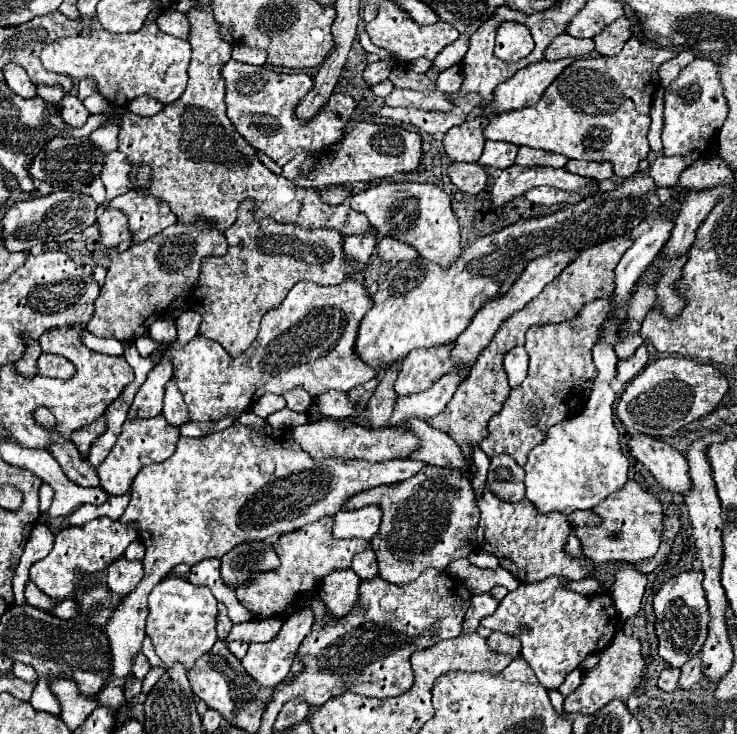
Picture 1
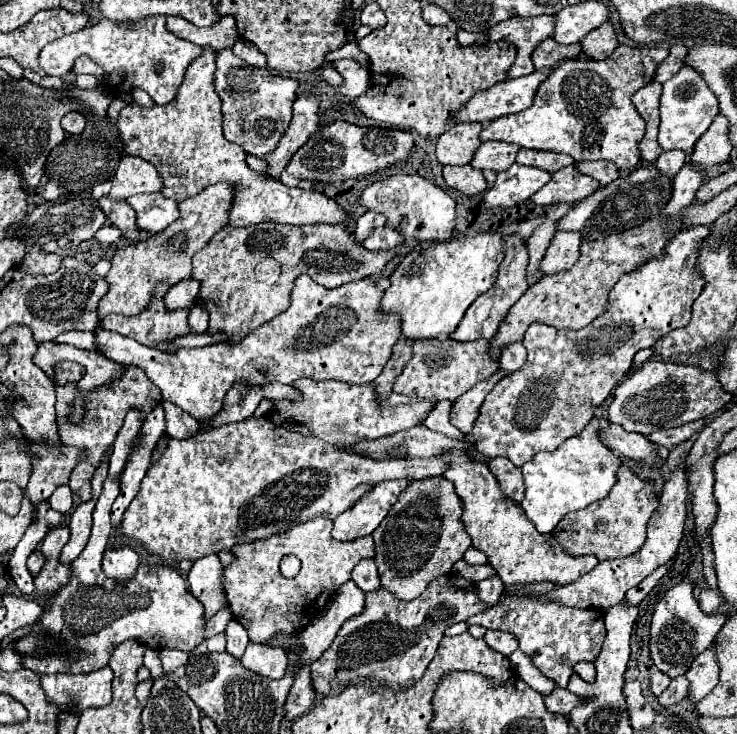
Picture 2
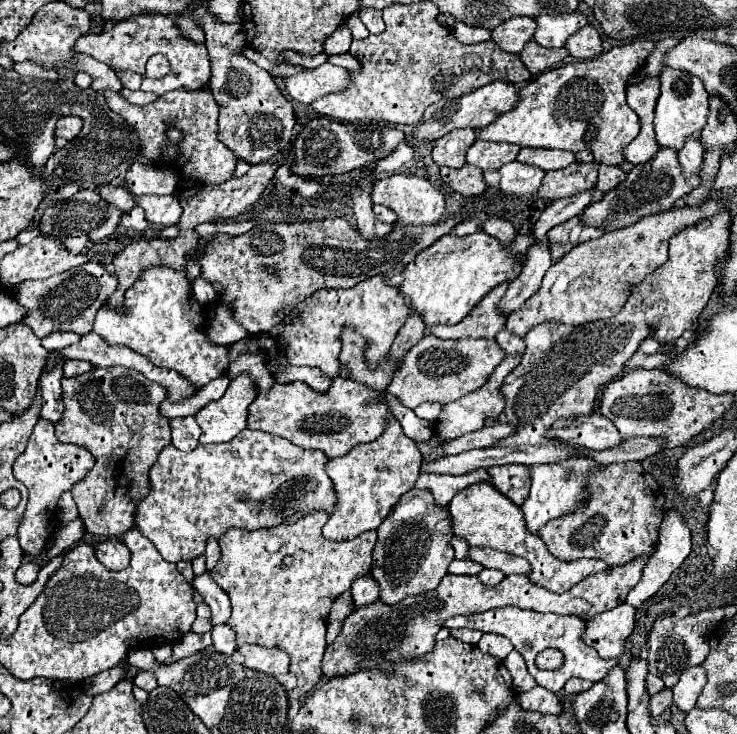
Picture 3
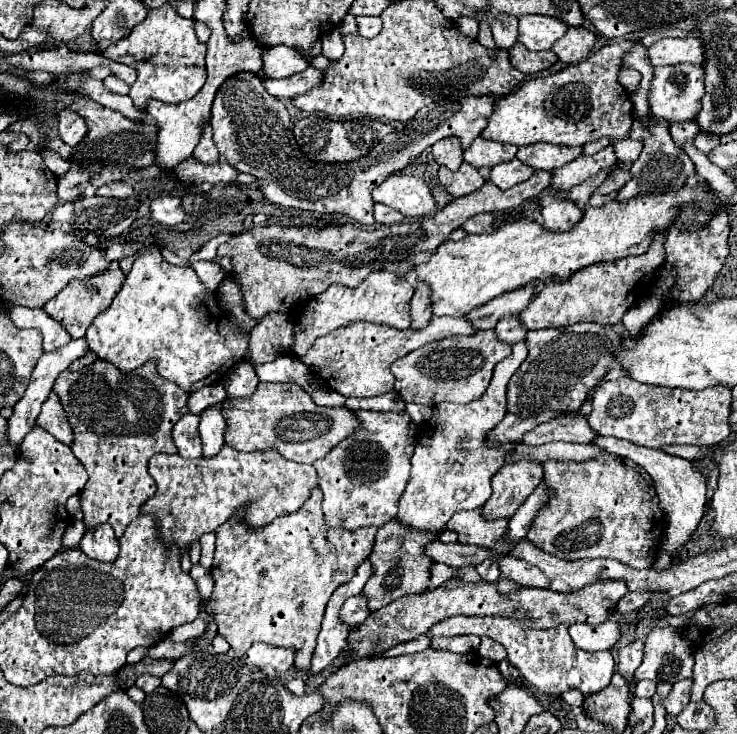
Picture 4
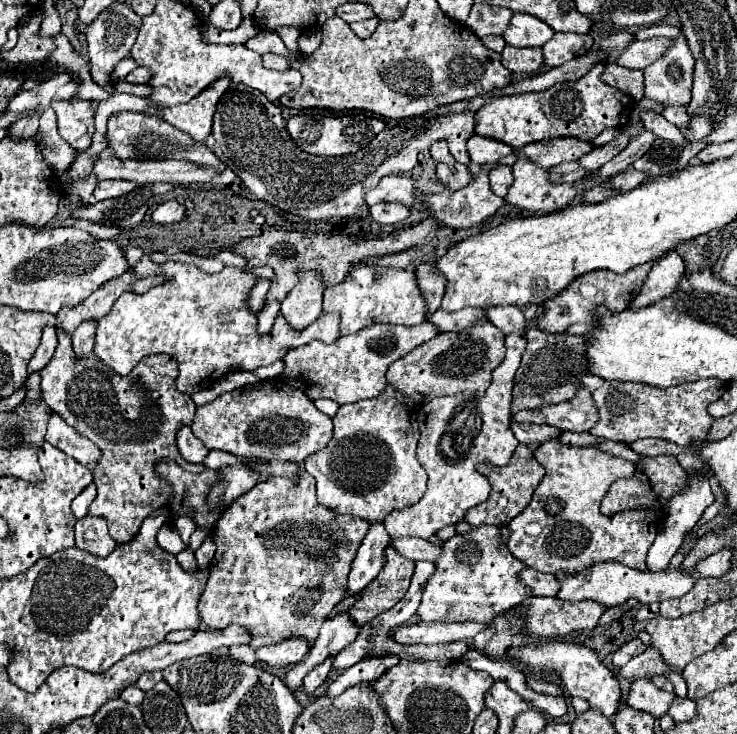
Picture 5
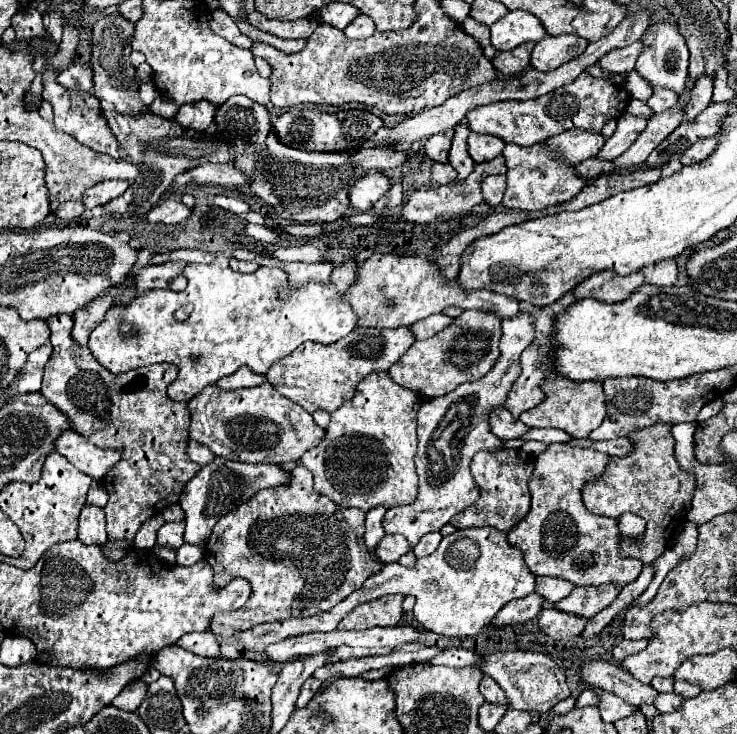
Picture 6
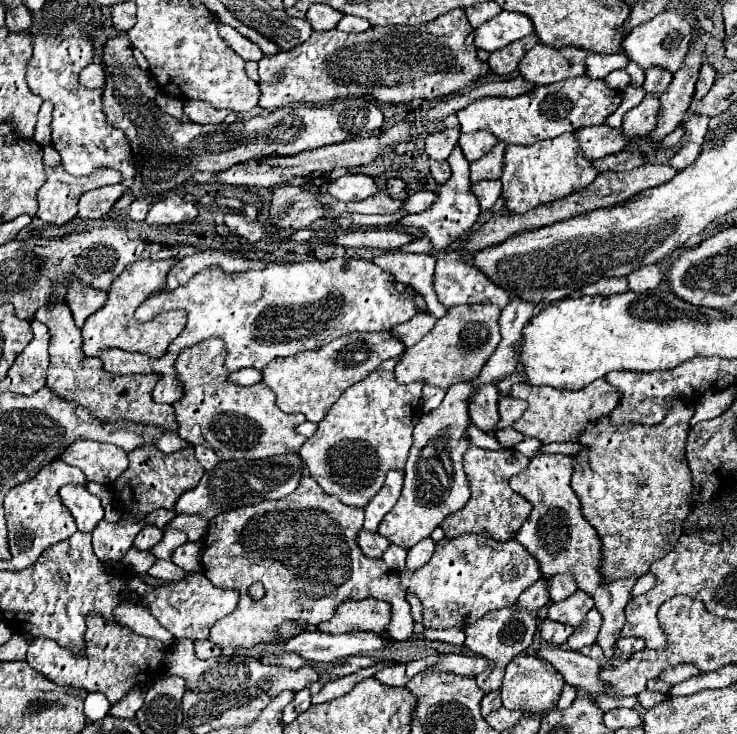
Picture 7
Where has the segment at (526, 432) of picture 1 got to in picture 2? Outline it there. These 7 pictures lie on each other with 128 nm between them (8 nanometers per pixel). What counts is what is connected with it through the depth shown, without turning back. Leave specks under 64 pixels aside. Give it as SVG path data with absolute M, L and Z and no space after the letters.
M696 226L678 232L674 240L670 240L670 244L664 248L666 256L662 260L652 260L650 264L644 264L642 268L624 274L610 292L604 316L596 318L594 324L582 330L556 330L546 324L532 324L522 340L528 350L524 368L504 376L486 396L480 408L480 416L472 430L472 436L476 438L476 450L492 458L510 458L514 466L522 466L534 454L542 450L556 450L564 440L578 436L592 420L596 406L600 406L616 388L616 384L624 380L632 366L634 354L642 348L654 346L658 338L676 328L684 328L690 322L692 304L706 284L706 280L696 270L698 250L702 242L710 236L710 232L710 226Z

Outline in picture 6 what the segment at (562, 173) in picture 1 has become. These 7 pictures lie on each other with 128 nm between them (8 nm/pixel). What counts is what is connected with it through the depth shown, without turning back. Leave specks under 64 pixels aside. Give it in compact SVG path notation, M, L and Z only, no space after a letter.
M504 174L484 178L482 180L482 198L484 198L484 202L488 206L498 206L502 202L504 188L506 188L506 176Z

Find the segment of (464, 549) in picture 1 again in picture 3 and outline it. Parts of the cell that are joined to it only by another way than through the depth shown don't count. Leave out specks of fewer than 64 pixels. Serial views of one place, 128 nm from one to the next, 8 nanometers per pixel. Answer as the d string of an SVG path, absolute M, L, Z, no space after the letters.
M412 490L400 498L396 508L378 526L378 542L372 552L370 576L380 586L380 600L396 604L398 600L434 590L446 574L448 564L454 560L450 538L454 536L450 524L450 512L438 508L430 492Z

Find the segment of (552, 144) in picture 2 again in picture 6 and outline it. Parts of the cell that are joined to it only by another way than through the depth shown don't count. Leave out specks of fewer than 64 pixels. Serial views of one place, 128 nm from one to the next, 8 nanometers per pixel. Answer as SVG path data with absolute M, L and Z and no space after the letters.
M582 72L576 78L576 82L556 88L550 94L538 96L536 100L526 100L526 102L506 100L506 102L486 104L468 112L466 118L468 118L468 128L472 132L492 134L502 138L504 142L514 142L518 146L532 146L570 128L600 132L608 120L624 114L628 102L630 96L622 86L616 86L610 80L592 78L588 72Z

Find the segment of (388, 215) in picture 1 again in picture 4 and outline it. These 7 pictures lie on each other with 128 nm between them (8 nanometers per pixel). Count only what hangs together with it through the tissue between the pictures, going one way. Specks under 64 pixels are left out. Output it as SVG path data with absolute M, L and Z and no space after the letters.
M404 174L388 176L372 192L372 200L394 208L408 218L436 212L436 202L430 194L430 188L426 190L424 180L414 178L414 176L404 176Z

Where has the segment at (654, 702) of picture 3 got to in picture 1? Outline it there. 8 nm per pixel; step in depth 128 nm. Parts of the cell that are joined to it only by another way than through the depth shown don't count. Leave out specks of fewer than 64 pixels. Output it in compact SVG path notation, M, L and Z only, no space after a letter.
M694 656L692 660L688 660L682 668L680 668L680 684L678 690L690 690L696 682L702 680L702 672L700 672L700 656Z

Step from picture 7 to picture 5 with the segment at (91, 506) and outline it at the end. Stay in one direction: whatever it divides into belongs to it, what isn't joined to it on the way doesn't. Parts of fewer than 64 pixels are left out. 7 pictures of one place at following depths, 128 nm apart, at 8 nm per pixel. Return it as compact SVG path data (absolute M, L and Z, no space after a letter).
M86 514L84 518L76 520L76 546L104 558L116 548L116 542L108 534L106 520Z

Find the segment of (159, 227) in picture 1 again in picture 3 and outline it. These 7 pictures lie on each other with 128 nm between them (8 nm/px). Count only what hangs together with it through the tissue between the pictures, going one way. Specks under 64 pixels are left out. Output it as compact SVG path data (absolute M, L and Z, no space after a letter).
M140 196L138 206L146 212L146 220L160 226L174 226L180 220L182 208L178 196Z

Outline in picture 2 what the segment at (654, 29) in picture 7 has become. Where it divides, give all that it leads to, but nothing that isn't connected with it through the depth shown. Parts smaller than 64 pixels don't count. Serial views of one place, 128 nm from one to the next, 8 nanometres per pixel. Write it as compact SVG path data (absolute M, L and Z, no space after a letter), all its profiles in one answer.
M684 66L678 74L674 74L668 82L664 82L664 92L660 96L660 128L658 128L658 144L662 150L682 150L690 154L694 150L696 140L708 130L714 116L720 112L716 96L710 92L702 76Z

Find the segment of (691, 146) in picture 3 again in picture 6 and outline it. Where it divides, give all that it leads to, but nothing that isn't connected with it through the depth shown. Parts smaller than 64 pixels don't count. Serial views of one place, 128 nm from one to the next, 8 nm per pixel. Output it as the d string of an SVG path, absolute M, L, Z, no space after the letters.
M652 88L652 96L646 100L646 104L654 110L654 112L662 112L668 110L676 104L676 92L672 92L670 88Z

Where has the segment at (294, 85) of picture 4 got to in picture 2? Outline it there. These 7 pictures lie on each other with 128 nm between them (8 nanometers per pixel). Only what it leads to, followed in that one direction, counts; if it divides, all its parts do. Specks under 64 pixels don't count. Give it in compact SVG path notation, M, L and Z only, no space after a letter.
M334 60L332 68L342 76L342 84L336 88L338 94L348 98L358 98L370 88L370 72L356 60Z

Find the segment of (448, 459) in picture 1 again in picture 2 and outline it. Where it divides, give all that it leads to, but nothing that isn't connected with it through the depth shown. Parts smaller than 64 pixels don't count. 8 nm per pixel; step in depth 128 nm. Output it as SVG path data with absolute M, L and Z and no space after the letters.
M448 452L452 466L444 474L462 500L462 522L472 538L472 546L488 556L488 564L496 570L504 584L538 584L554 582L558 586L570 584L576 578L588 574L600 560L596 556L568 556L560 546L556 552L556 540L552 534L536 532L534 524L526 518L520 504L508 500L500 492L494 476L486 464L476 464L466 458L466 452Z

